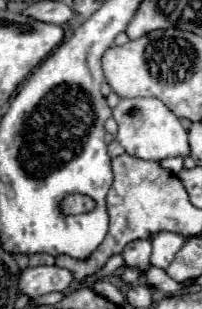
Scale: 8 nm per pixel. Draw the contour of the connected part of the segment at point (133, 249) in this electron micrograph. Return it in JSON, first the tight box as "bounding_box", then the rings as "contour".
{"bounding_box":[122,239,152,273],"contour":[[[148,239],[128,243],[126,249],[122,251],[124,267],[136,267],[140,269],[140,273],[146,273],[150,269],[150,251],[152,251],[152,243]]]}

